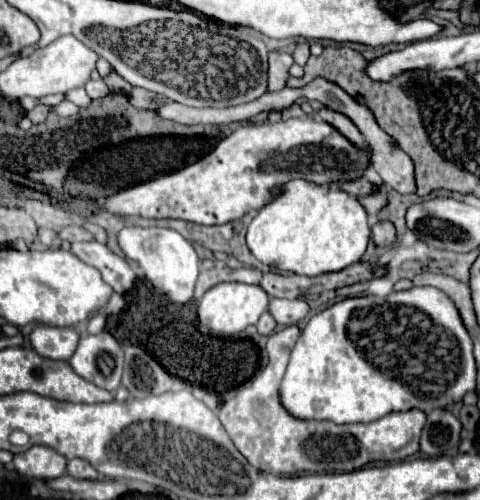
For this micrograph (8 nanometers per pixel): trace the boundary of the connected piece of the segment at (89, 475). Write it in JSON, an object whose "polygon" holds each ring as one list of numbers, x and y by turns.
{"polygon":[[70,459,66,471,68,471,68,475,72,475,76,479,96,481,100,477,100,473,92,465,88,465,88,461,84,461,84,459]]}

